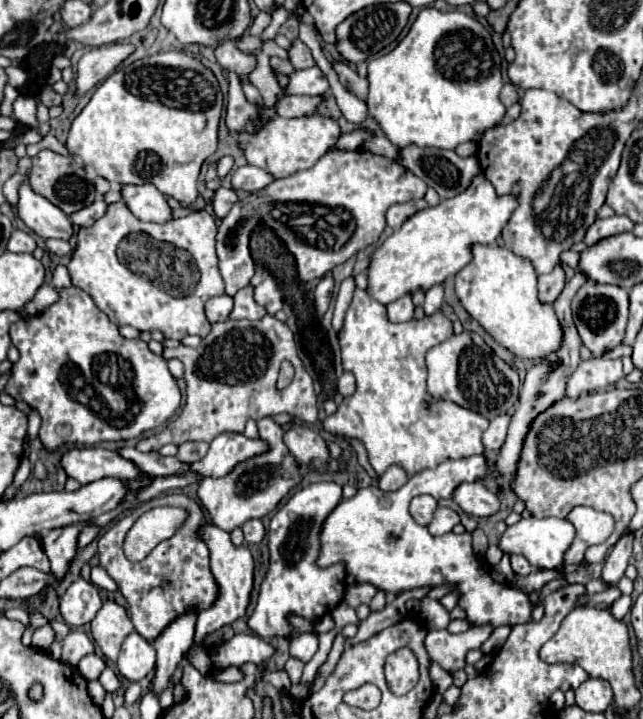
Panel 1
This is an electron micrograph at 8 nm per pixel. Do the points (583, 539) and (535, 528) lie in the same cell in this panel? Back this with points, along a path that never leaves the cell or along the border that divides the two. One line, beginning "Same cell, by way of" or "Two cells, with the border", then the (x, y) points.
Two cells, with the border (563, 564), (565, 552), (570, 548), (570, 545), (572, 544), (575, 535), (574, 526), (566, 518)

